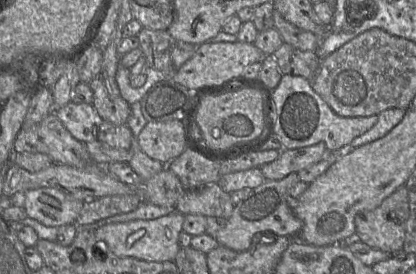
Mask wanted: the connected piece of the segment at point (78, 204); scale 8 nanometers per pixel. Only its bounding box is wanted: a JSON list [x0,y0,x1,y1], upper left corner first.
[24,188,84,227]

